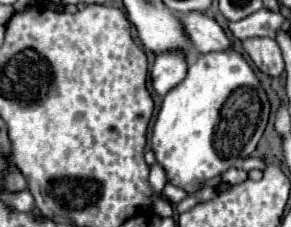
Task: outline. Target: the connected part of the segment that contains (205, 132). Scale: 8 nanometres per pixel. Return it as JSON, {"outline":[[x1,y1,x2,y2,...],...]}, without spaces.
{"outline":[[233,47,197,57,189,65,187,77,163,97,151,133,155,161,163,167,171,185,185,189,189,195,199,193,205,181,235,165,249,137,253,137,253,145,261,139,269,109,259,79]]}

